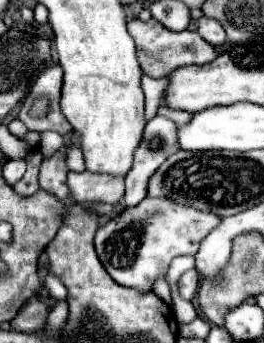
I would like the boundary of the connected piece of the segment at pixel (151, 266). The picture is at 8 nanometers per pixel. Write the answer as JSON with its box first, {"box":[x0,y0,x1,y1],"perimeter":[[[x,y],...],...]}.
{"box":[96,197,222,291],"perimeter":[[[144,197],[136,207],[126,207],[96,231],[96,253],[110,277],[130,289],[150,291],[158,277],[164,277],[170,261],[178,255],[196,255],[202,239],[222,221],[212,211],[198,211],[172,199]]]}

